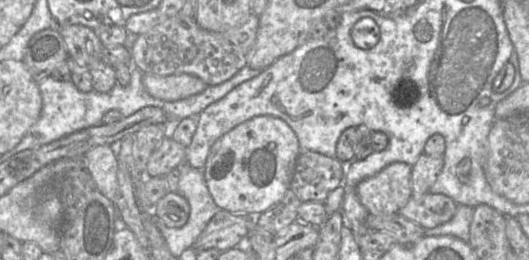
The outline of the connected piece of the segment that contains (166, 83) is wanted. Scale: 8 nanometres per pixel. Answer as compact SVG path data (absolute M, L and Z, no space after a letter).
M143 73L142 84L149 95L163 101L190 97L200 93L207 86L200 78L189 74L158 76Z

